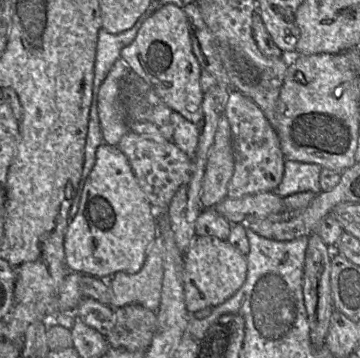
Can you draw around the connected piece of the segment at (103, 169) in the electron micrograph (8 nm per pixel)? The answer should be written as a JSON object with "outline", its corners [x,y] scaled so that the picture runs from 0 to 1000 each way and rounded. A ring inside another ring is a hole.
{"outline":[[[281,402],[267,419],[264,461],[233,514],[214,601],[181,648],[178,696],[189,754],[278,779],[306,779],[325,760],[383,763],[436,656],[431,584],[386,520],[356,441],[325,408]]]}

